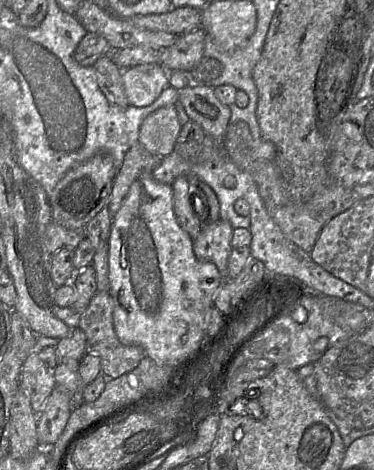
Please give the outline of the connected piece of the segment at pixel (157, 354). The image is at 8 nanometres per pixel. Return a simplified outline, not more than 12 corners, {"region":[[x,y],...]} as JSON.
{"region":[[149,171],[113,217],[124,345],[174,367],[206,339],[223,277]]}

